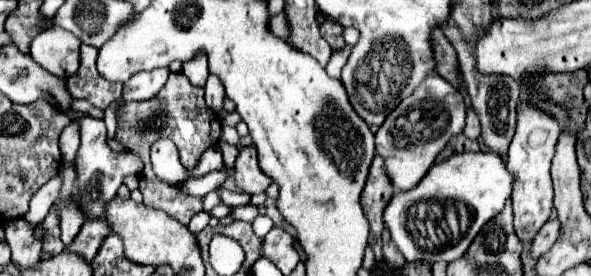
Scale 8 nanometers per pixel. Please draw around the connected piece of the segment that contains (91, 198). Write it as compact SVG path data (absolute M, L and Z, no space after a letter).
M79 117L79 133L81 133L81 145L75 157L75 199L79 209L87 219L105 219L107 217L107 205L109 201L117 195L119 185L129 173L141 173L143 171L143 161L141 157L133 153L115 153L107 145L105 137L105 123L93 117Z

